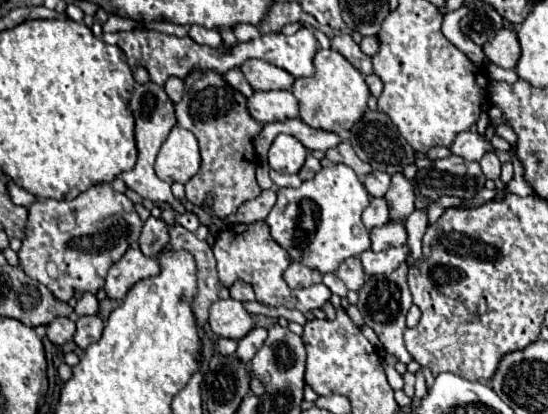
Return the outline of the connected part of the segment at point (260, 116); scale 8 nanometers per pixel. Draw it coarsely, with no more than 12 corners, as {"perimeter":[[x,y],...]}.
{"perimeter":[[256,91],[248,113],[258,123],[298,117],[290,91]]}

